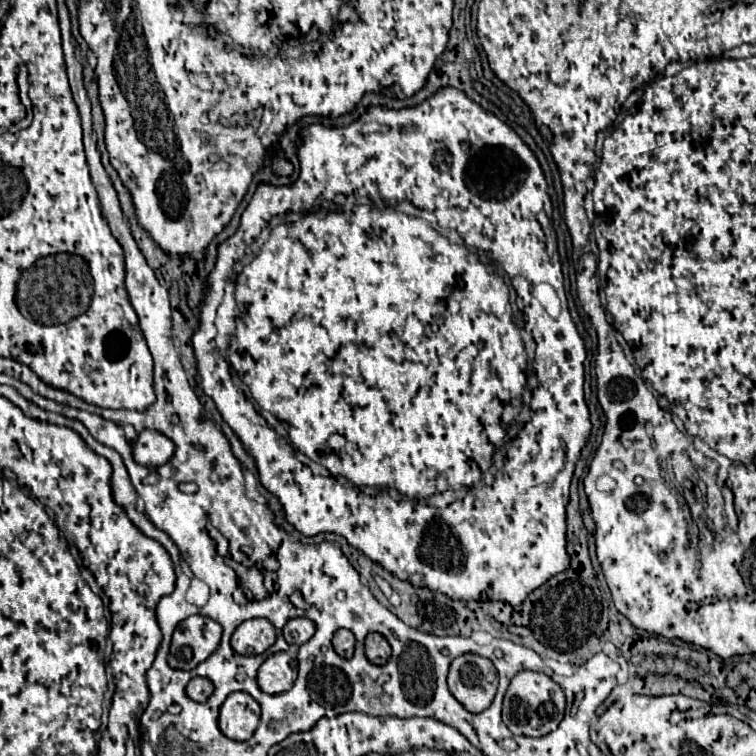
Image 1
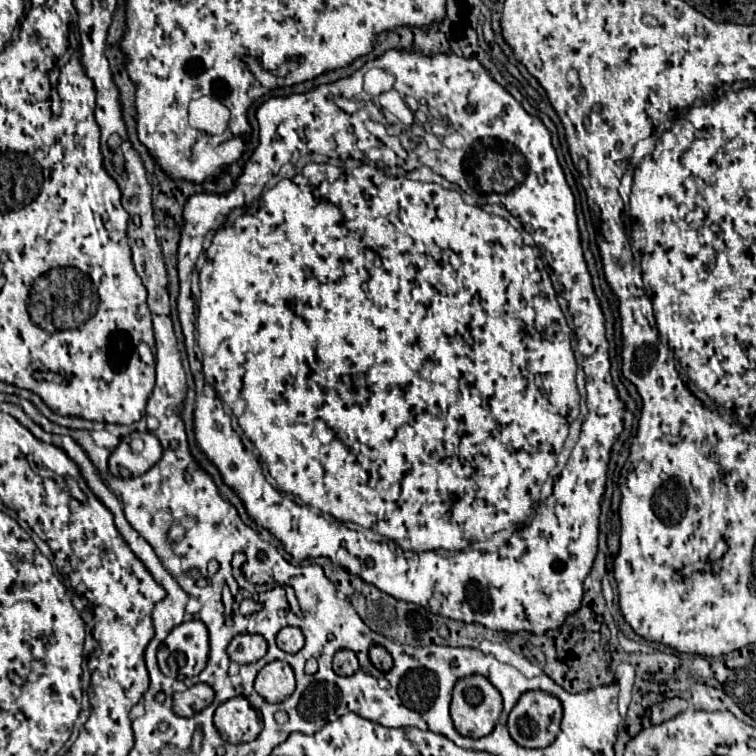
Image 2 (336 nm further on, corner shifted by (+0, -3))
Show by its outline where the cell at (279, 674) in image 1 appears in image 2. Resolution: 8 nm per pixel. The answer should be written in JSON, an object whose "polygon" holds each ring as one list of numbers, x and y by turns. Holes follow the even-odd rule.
{"polygon":[[286,662,266,664,254,682,254,690,270,704,278,704,294,692,294,672]]}

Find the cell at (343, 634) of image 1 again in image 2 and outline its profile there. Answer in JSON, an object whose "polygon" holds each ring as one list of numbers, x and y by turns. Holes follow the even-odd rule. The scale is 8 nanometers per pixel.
{"polygon":[[340,650,334,656,334,672,338,676,352,676,358,670,358,660,352,650]]}

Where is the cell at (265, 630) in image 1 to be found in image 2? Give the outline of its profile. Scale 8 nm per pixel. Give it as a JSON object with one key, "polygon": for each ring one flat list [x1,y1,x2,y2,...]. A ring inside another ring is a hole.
{"polygon":[[240,634,228,646,228,656,238,664,258,662,266,654,266,640,258,634]]}

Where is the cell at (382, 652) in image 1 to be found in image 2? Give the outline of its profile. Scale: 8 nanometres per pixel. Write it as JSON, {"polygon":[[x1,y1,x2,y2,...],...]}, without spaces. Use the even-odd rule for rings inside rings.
{"polygon":[[372,646,370,648,370,660,380,672,388,672,392,668,392,656,382,646]]}

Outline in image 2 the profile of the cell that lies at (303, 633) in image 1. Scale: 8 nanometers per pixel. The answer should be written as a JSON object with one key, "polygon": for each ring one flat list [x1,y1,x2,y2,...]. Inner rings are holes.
{"polygon":[[286,626,278,632,276,636,276,644,280,650,288,652,288,654,296,654,302,646,304,646,304,634,300,628,292,628,292,626]]}

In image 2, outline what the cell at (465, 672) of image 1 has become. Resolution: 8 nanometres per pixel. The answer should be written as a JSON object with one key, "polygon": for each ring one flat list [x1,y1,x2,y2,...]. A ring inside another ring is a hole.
{"polygon":[[480,674,464,676,456,682,450,702,454,728,462,736,488,736,502,714,500,692]]}

